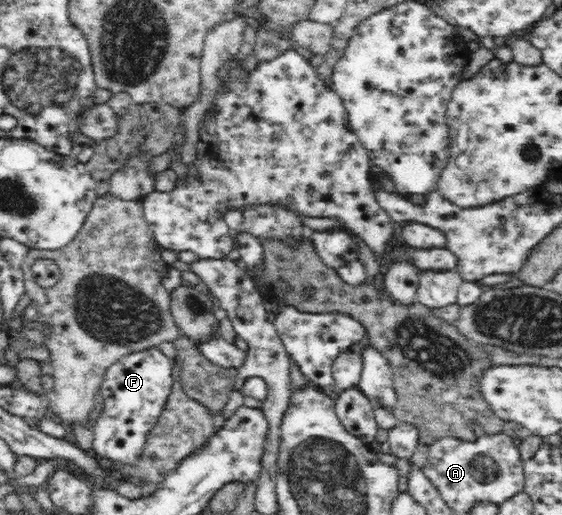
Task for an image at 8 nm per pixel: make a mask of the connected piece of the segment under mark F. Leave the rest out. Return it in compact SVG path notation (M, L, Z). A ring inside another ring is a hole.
M151 347L127 356L109 368L100 388L105 408L93 430L93 452L100 461L109 457L130 463L142 451L146 432L156 423L163 404L171 394L171 370L175 363L157 347Z

